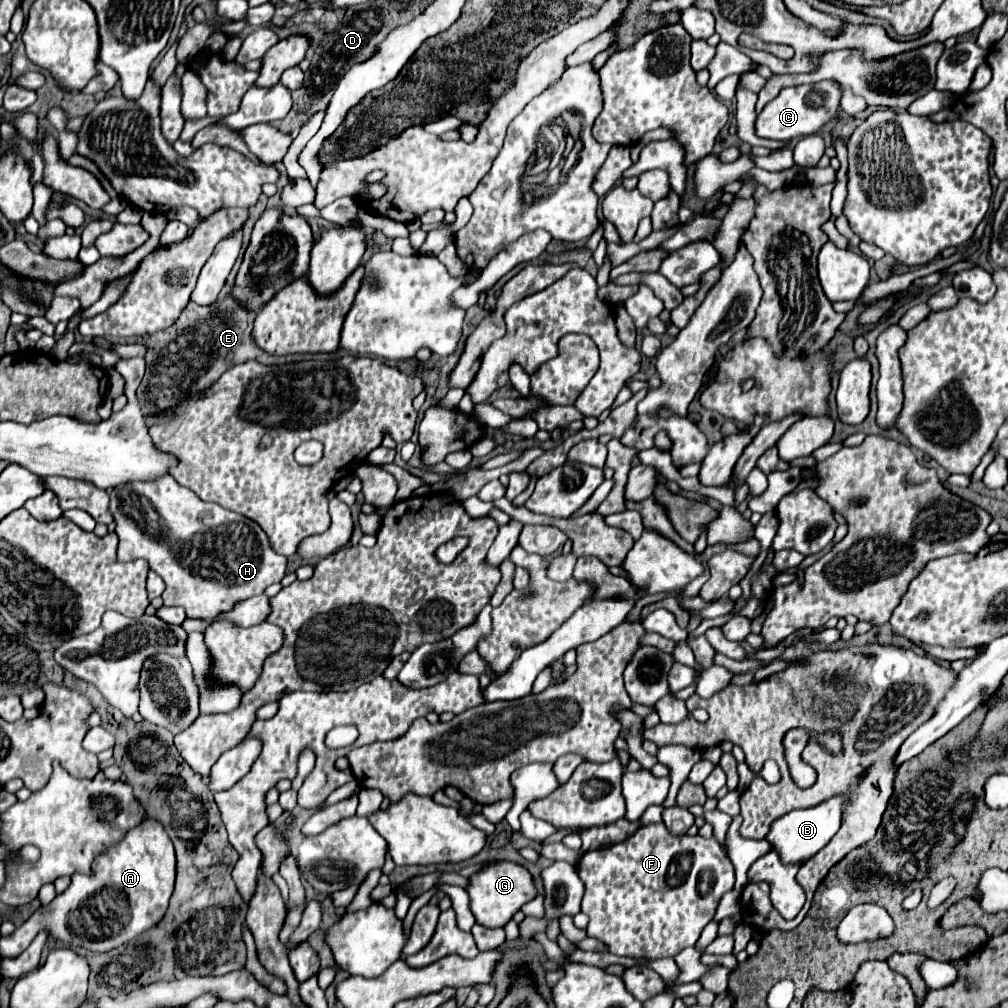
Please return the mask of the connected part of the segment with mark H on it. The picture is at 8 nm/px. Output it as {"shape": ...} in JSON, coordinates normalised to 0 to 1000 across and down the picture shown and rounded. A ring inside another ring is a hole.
{"shape":[[[170,472],[124,478],[114,482],[108,492],[110,492],[108,508],[112,510],[114,530],[118,532],[116,554],[146,556],[148,563],[156,567],[166,581],[161,589],[162,599],[167,602],[183,603],[186,613],[209,617],[217,609],[231,605],[235,597],[261,589],[261,585],[267,579],[279,577],[279,573],[283,571],[285,554],[269,546],[263,528],[253,518],[247,518],[247,514],[227,508],[215,500],[197,498],[197,494],[191,488],[184,486],[184,482],[176,480]]]}

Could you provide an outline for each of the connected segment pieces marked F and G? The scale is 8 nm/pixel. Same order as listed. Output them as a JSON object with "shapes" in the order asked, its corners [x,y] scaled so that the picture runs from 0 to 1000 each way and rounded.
{"shapes":[[[[658,815],[638,819],[614,837],[580,845],[572,855],[572,867],[580,877],[576,905],[584,909],[582,929],[598,935],[606,946],[644,952],[662,950],[672,942],[689,938],[695,923],[707,913],[713,891],[729,877],[727,857],[707,831],[695,831],[693,827],[668,829]]],[[[495,855],[467,869],[463,887],[467,891],[467,905],[473,917],[481,921],[499,921],[505,913],[509,913],[509,909],[517,903],[519,897],[527,895],[533,889],[533,881],[529,877],[527,867],[519,859],[509,855]]]]}

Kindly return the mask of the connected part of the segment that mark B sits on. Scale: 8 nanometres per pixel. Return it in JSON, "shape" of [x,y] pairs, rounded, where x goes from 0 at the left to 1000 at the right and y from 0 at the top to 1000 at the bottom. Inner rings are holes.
{"shape":[[[826,790],[816,794],[814,798],[807,800],[807,802],[797,802],[797,804],[787,804],[779,810],[775,810],[771,815],[767,815],[761,833],[771,841],[771,845],[775,847],[777,855],[799,855],[805,849],[809,849],[816,839],[820,839],[820,835],[830,827],[832,819],[834,819],[834,812],[836,812],[836,804],[838,804],[838,794],[840,790]]]}

